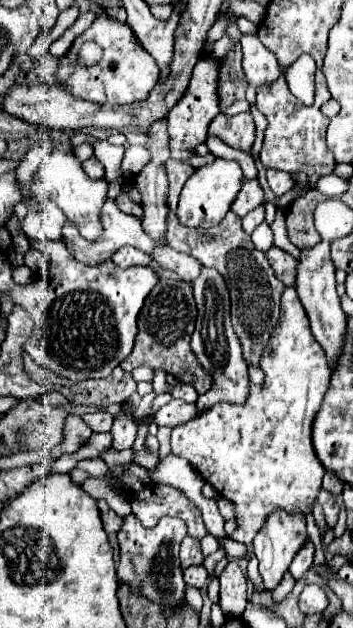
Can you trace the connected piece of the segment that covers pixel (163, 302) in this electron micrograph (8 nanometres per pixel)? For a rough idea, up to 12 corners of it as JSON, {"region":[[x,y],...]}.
{"region":[[160,280],[120,364],[160,368],[198,394],[212,380],[190,350],[192,284]]}

